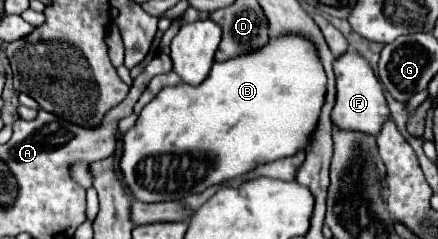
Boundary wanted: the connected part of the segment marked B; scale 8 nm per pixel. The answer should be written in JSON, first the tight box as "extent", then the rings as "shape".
{"extent":[121,34,325,202],"shape":[[[301,34],[269,38],[265,46],[249,54],[213,62],[209,76],[199,86],[177,84],[163,88],[139,114],[135,126],[125,134],[121,172],[133,196],[141,202],[183,200],[209,186],[225,184],[245,176],[261,164],[305,152],[311,144],[321,106],[325,102],[325,72],[317,48]]]}

